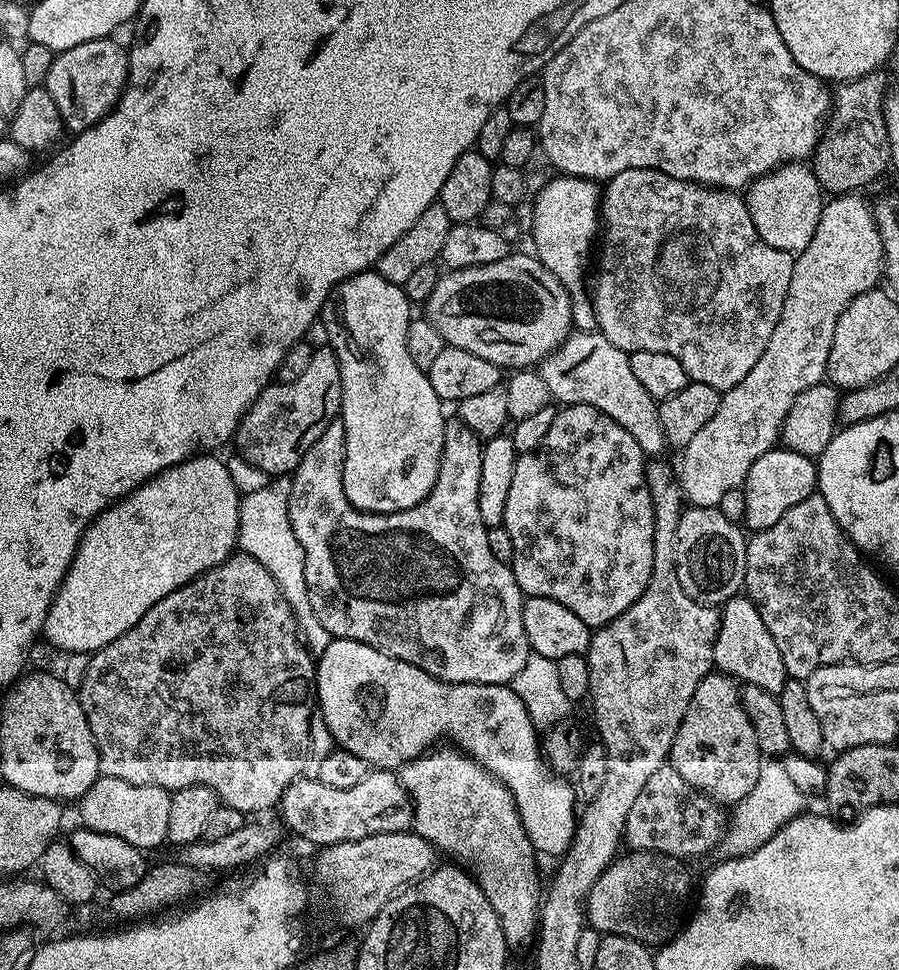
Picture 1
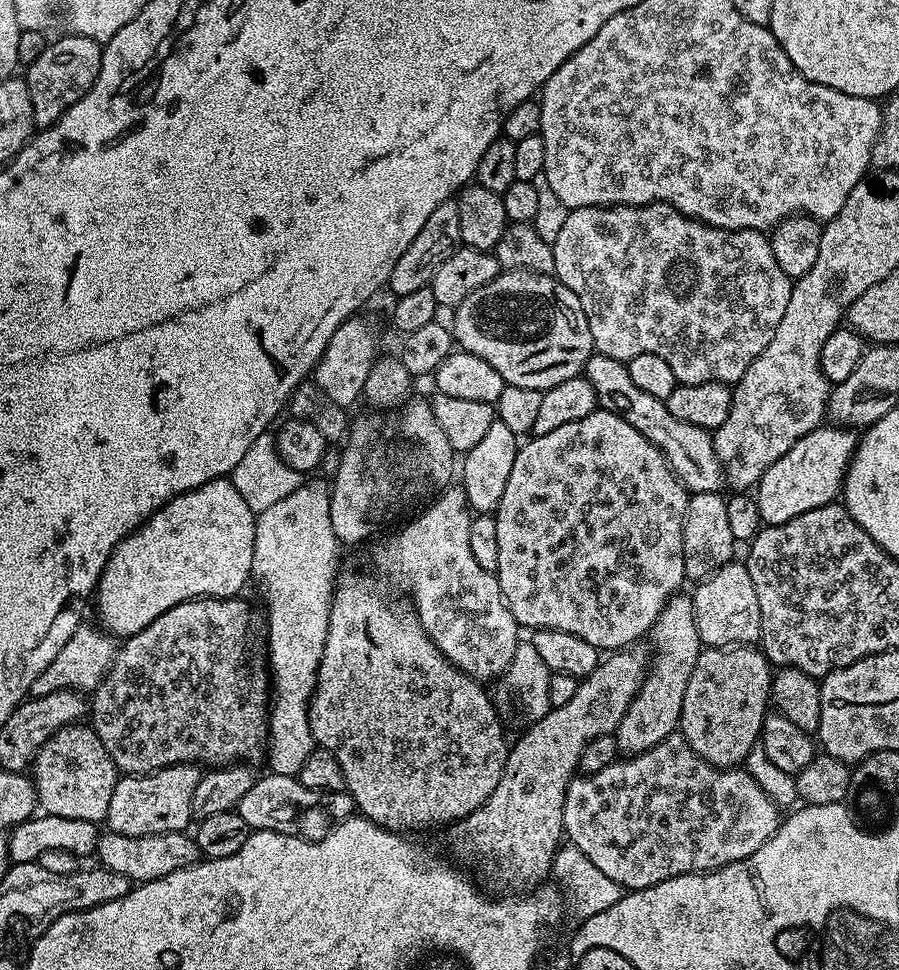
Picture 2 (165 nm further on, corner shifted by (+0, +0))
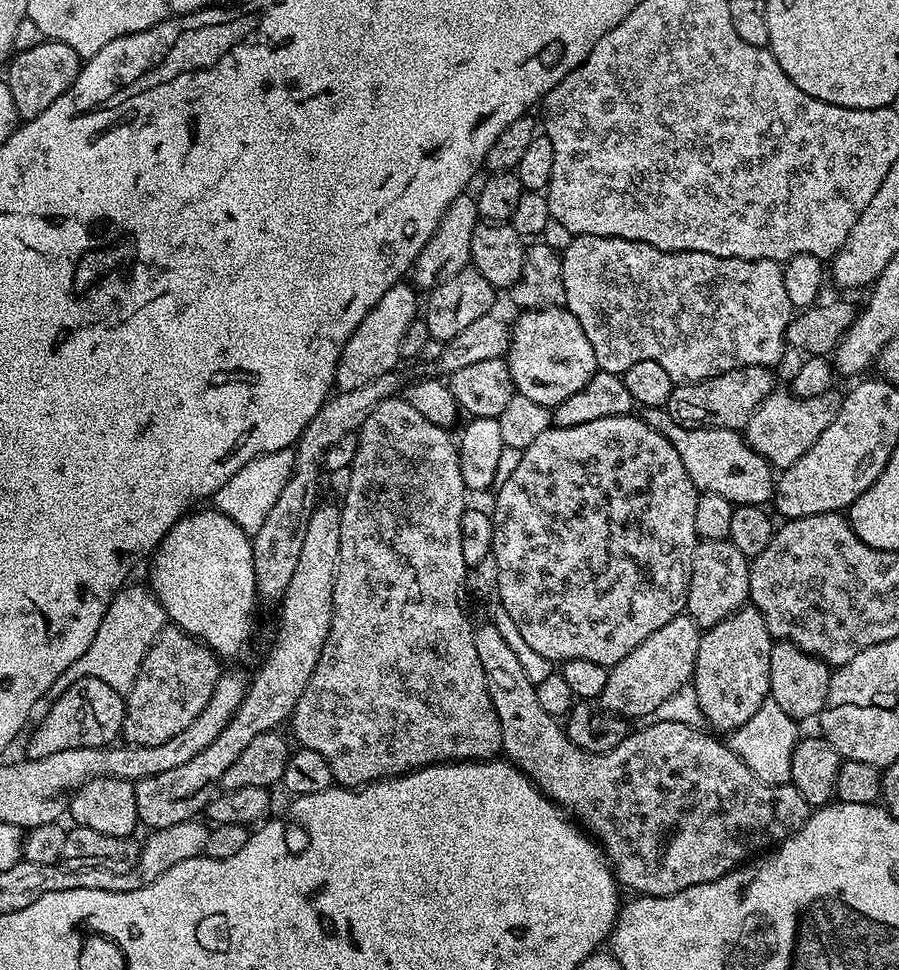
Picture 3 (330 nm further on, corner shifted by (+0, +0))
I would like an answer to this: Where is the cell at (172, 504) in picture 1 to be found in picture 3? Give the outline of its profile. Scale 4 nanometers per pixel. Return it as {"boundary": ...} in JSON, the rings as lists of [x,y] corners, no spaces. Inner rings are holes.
{"boundary":[[[215,507],[200,511],[189,511],[162,538],[150,560],[150,588],[175,627],[195,636],[217,657],[236,656],[252,634],[252,611],[258,605],[252,541]]]}

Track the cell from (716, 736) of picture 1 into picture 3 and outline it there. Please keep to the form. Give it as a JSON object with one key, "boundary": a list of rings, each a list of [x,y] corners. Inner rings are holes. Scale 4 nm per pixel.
{"boundary":[[[751,606],[739,608],[714,627],[701,631],[698,658],[694,662],[690,683],[696,692],[696,704],[704,716],[704,724],[709,729],[731,734],[758,714],[770,696],[770,650],[773,643],[770,630],[766,630],[766,618]]]}

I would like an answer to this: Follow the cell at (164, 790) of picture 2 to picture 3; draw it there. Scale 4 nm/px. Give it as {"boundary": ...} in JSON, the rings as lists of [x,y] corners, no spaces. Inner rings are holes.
{"boundary":[[[317,503],[315,510],[310,514],[310,522],[306,526],[306,539],[302,542],[302,554],[298,558],[298,570],[290,577],[290,586],[284,591],[279,601],[280,629],[276,632],[276,641],[264,660],[264,665],[257,670],[256,676],[251,677],[248,693],[244,695],[242,706],[238,708],[238,714],[230,718],[230,726],[202,750],[202,754],[196,755],[191,762],[177,766],[174,770],[165,770],[163,774],[154,774],[150,778],[142,778],[135,781],[134,802],[138,802],[138,821],[145,824],[145,829],[155,830],[162,826],[174,826],[174,822],[186,822],[197,815],[196,812],[205,807],[210,799],[210,793],[219,785],[222,774],[230,770],[230,766],[258,738],[258,734],[266,734],[281,727],[280,723],[291,717],[292,711],[298,706],[298,698],[306,690],[310,682],[310,674],[314,674],[314,666],[318,666],[318,658],[322,654],[322,646],[326,646],[330,634],[330,622],[332,621],[332,591],[334,590],[334,578],[336,577],[336,559],[340,549],[340,509],[334,503]]]}

